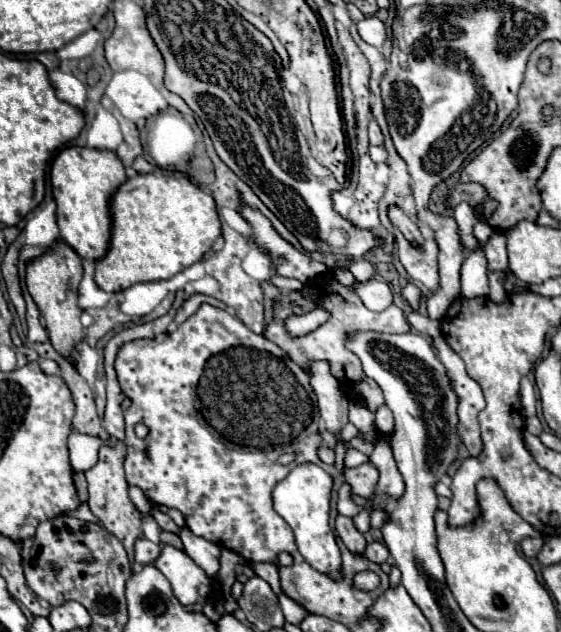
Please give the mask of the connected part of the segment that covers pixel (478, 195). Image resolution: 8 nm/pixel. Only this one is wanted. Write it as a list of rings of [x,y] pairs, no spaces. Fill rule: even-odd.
[[[457,184],[457,186],[451,190],[451,196],[449,196],[449,200],[447,200],[447,206],[457,206],[457,202],[469,202],[473,208],[479,206],[479,204],[483,204],[483,206],[485,206],[483,214],[485,214],[485,216],[491,216],[491,212],[493,212],[495,206],[497,206],[497,202],[493,202],[493,200],[487,196],[485,188],[479,186],[479,184]]]

